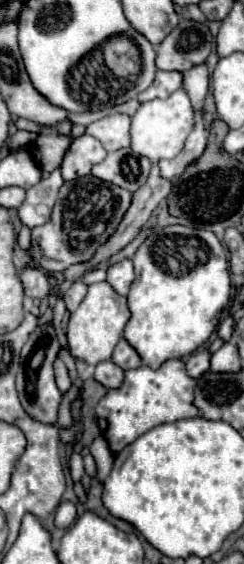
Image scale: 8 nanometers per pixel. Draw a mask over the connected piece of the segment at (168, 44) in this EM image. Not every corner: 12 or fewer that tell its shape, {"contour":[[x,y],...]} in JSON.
{"contour":[[182,19],[156,67],[188,71],[212,51],[206,23]]}

